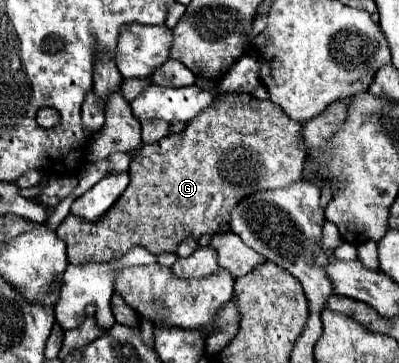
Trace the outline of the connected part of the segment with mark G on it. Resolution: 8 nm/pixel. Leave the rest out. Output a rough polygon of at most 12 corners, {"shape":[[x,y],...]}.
{"shape":[[240,93],[142,145],[68,261],[176,253],[304,179],[300,123]]}

